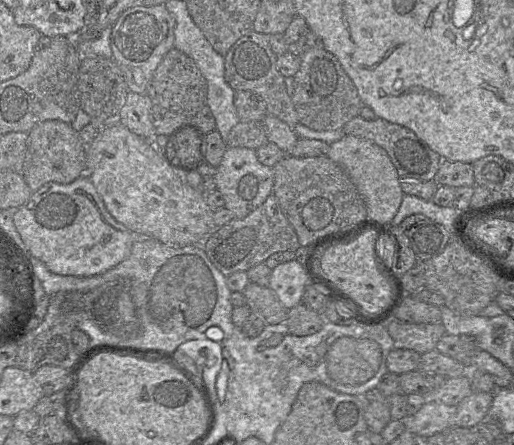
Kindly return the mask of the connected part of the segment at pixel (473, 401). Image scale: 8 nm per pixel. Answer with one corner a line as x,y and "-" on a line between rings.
471,393
455,407
454,426
476,428
486,418
493,402
493,393

